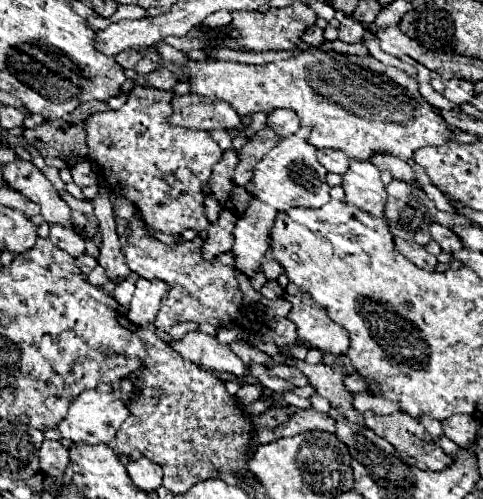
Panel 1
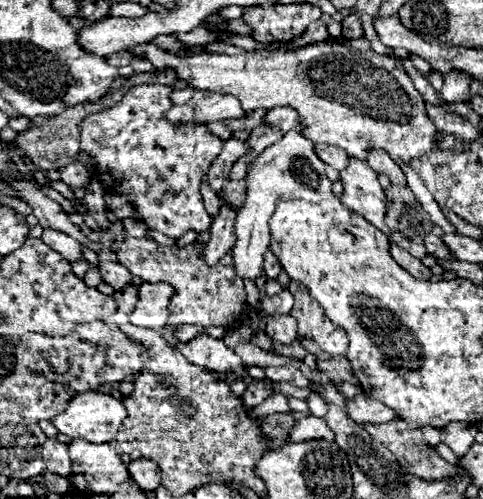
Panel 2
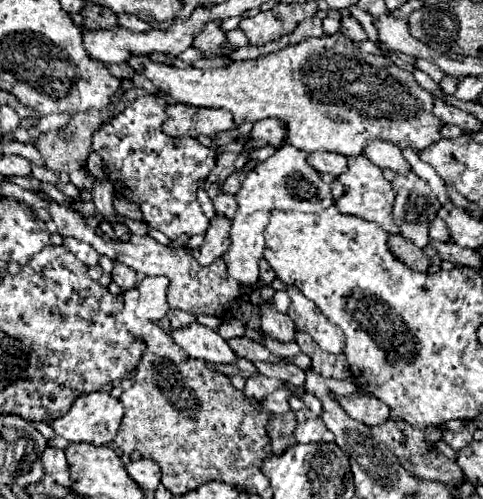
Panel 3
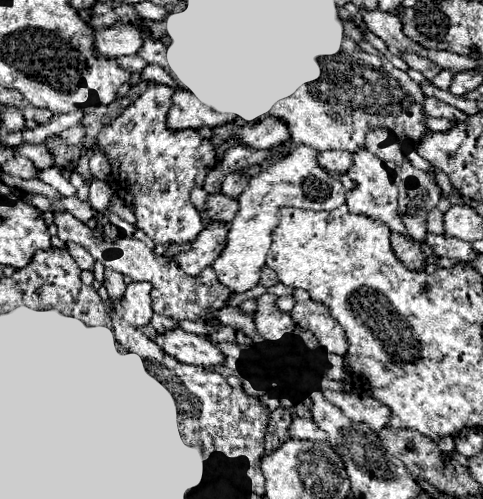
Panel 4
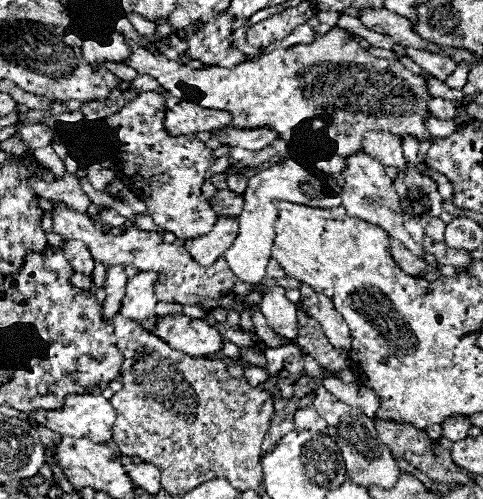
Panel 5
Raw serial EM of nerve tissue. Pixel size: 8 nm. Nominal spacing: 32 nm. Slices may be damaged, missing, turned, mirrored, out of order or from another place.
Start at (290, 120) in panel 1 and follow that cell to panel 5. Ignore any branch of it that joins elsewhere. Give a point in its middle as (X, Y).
(252, 140)

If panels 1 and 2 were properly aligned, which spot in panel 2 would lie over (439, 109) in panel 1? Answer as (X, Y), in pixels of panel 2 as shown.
(436, 110)

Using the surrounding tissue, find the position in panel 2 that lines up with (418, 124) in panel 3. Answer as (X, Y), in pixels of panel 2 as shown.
(408, 127)

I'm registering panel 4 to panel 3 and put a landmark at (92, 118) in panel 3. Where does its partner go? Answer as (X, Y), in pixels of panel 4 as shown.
(99, 113)

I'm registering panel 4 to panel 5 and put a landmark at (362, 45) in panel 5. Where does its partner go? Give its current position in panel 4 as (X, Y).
(358, 41)

